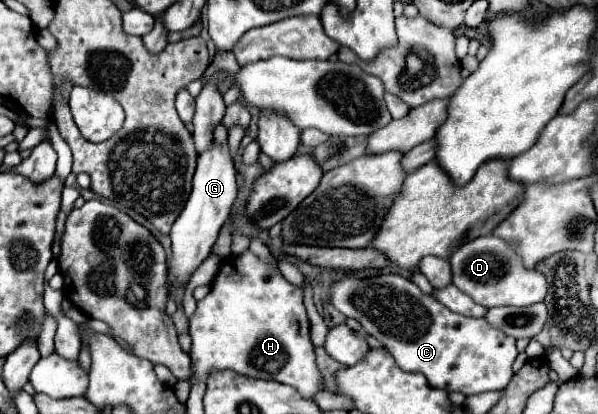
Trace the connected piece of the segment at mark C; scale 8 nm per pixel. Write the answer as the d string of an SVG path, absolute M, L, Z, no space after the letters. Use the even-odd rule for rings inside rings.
M385 273L363 279L347 277L335 283L331 293L331 303L345 317L357 319L369 335L377 337L403 371L423 373L431 387L439 387L445 391L459 391L463 395L475 395L483 391L501 391L511 381L513 375L511 365L517 357L515 337L509 337L501 329L495 329L487 319L471 319L461 313L453 313L451 309L441 305L435 297L421 293L421 289L413 281L397 273Z

